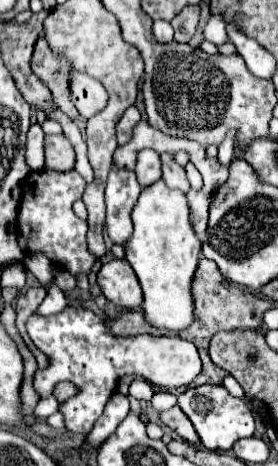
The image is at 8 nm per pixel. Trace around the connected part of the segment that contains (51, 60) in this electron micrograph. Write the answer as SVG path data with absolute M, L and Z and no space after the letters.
M38 38L34 56L32 56L32 72L50 88L54 102L58 108L68 116L76 118L78 110L70 100L70 74L72 74L72 64L66 60L62 54L54 54L50 50L46 38Z

